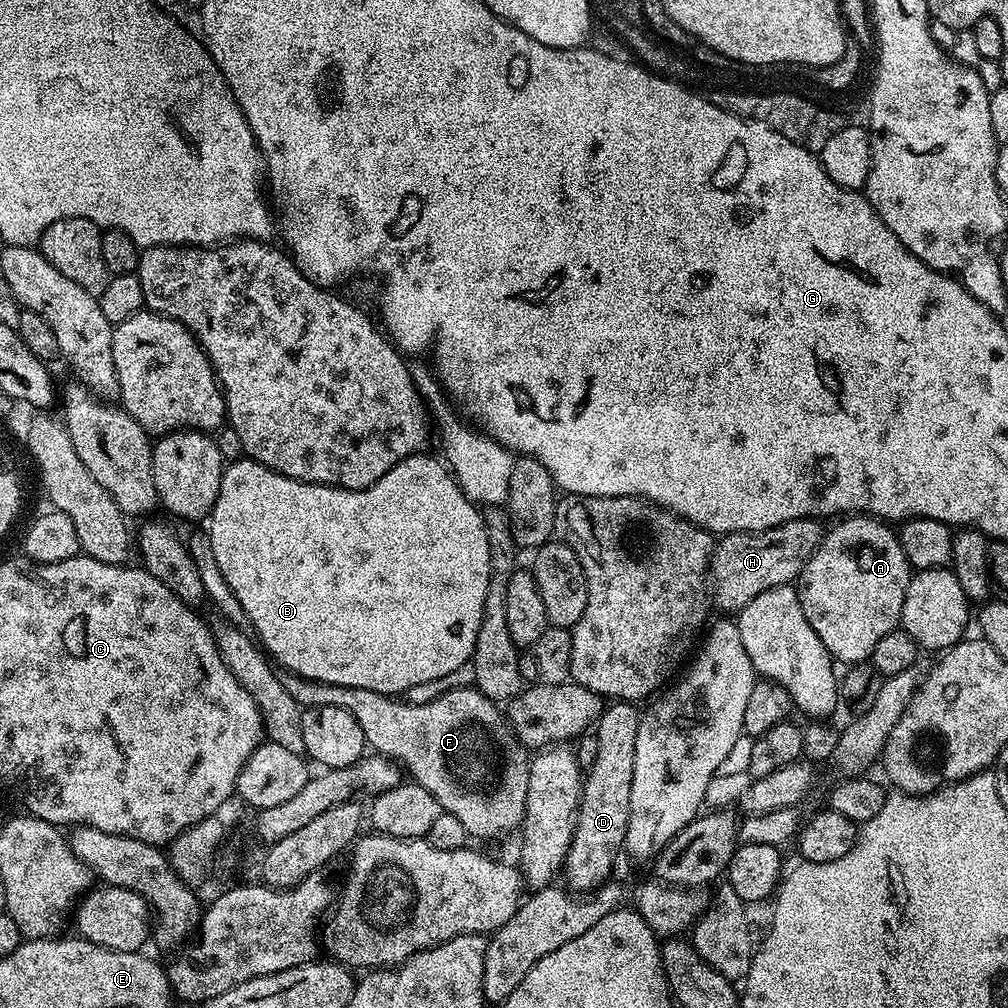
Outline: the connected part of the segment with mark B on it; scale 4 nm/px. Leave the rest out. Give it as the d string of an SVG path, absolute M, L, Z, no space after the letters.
M428 455L407 456L369 488L331 488L328 484L307 484L286 478L247 458L231 461L225 467L218 498L206 520L210 546L214 546L214 559L218 561L218 570L222 570L222 578L226 578L230 590L238 594L238 602L242 602L242 610L246 610L252 623L252 632L263 651L281 669L284 667L285 673L314 682L354 686L381 692L383 696L396 696L420 682L445 677L471 661L474 642L478 638L478 626L482 622L486 586L490 582L490 542L486 542L486 526L481 509L468 499L451 471L439 459L436 461Z

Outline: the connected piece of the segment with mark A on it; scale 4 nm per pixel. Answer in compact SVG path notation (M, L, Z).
M852 514L840 522L837 528L829 527L825 531L818 550L814 550L800 571L798 591L806 620L822 640L833 661L851 666L867 661L875 644L899 625L906 586L912 580L914 569L902 550L899 535L893 529L891 532L888 529L891 527L885 521L868 514Z

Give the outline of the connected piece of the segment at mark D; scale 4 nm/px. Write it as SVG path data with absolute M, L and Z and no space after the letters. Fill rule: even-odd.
M612 702L601 711L598 723L595 725L596 732L596 757L592 760L592 769L587 769L582 780L580 790L580 808L576 812L576 829L574 838L570 842L570 850L564 859L562 869L563 879L568 879L567 887L571 891L591 892L599 888L601 884L609 879L612 867L616 859L622 856L626 830L630 822L630 786L634 782L634 746L636 735L640 725L641 709L632 702Z

